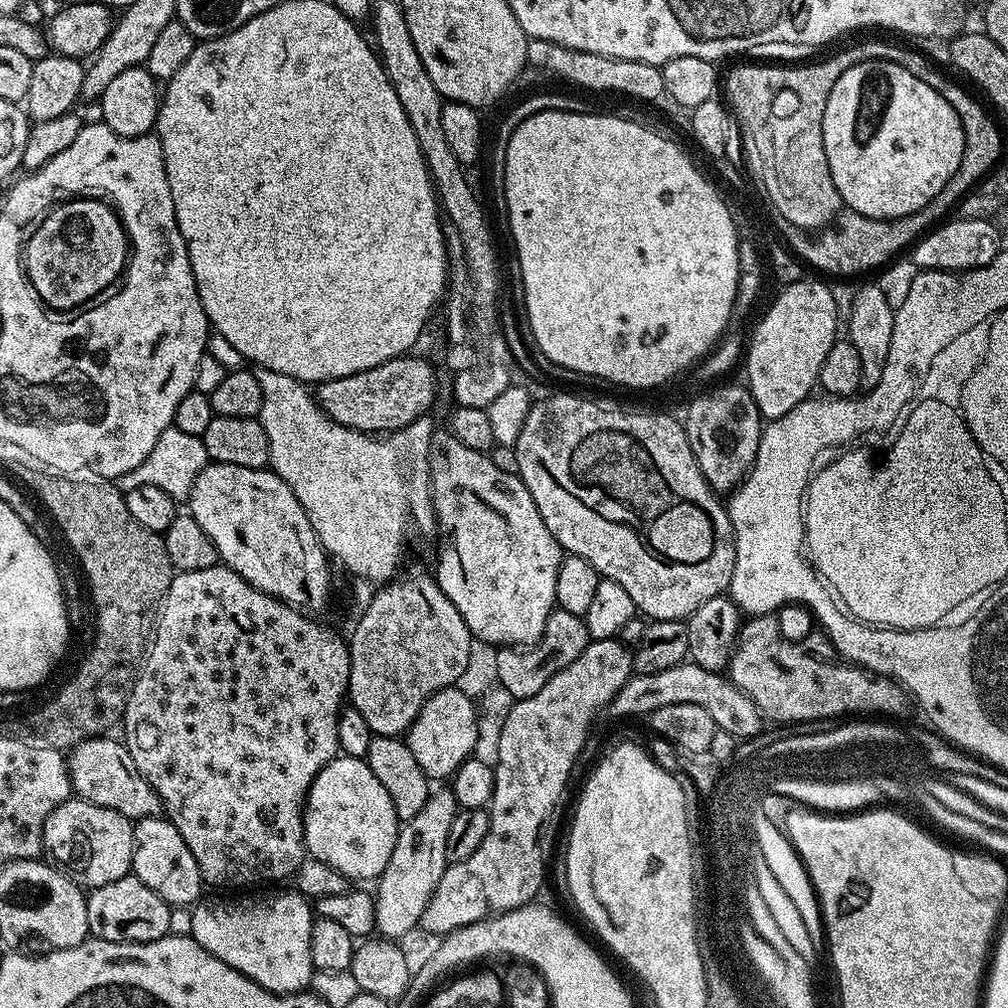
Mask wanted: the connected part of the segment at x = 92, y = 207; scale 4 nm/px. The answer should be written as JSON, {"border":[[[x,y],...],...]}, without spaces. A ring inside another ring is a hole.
{"border":[[[74,194],[50,202],[45,207],[44,220],[26,230],[26,242],[22,248],[22,276],[32,291],[36,304],[42,312],[78,312],[90,300],[98,298],[98,288],[116,288],[116,284],[126,284],[132,268],[132,240],[128,230],[118,216],[122,214],[120,204],[112,196],[96,194]]]}

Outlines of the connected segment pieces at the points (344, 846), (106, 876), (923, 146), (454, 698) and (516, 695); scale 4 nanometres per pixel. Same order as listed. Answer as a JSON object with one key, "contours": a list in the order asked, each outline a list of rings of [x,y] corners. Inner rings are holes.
{"contours":[[[[337,755],[314,778],[304,805],[304,846],[307,855],[334,866],[352,882],[375,881],[386,870],[402,822],[386,794],[386,786],[374,778],[367,759]]],[[[73,798],[62,802],[62,806],[58,806],[44,823],[44,852],[52,855],[51,859],[77,884],[88,890],[101,888],[110,882],[118,882],[118,878],[132,872],[132,851],[134,850],[132,825],[133,821],[114,810],[92,804],[88,800]]],[[[867,60],[850,66],[844,71],[842,78],[838,78],[838,82],[834,82],[834,90],[830,90],[830,94],[826,98],[826,110],[822,114],[822,120],[824,121],[824,140],[832,160],[834,186],[838,190],[841,201],[847,207],[849,204],[852,207],[849,209],[858,216],[869,216],[875,220],[893,220],[922,210],[940,193],[942,186],[946,186],[946,182],[950,182],[950,178],[954,178],[954,174],[962,162],[964,127],[954,106],[950,106],[950,102],[946,102],[946,98],[942,98],[942,94],[938,94],[938,90],[934,90],[934,86],[922,82],[922,78],[910,74],[910,70],[906,66],[898,66],[898,62]]],[[[457,686],[443,688],[429,698],[426,706],[422,706],[418,718],[408,727],[406,742],[410,746],[410,754],[414,754],[418,766],[422,766],[429,781],[447,781],[458,770],[458,766],[462,766],[462,762],[473,755],[475,744],[479,738],[480,719],[477,701],[473,697],[467,696]]],[[[556,608],[546,622],[544,637],[539,644],[529,647],[527,650],[521,650],[516,646],[504,646],[496,652],[497,678],[502,686],[510,692],[513,701],[525,700],[538,694],[538,690],[542,690],[542,686],[546,686],[546,682],[550,682],[550,678],[554,678],[554,674],[558,674],[558,670],[566,670],[566,666],[570,666],[570,662],[574,662],[574,658],[578,658],[578,654],[582,654],[582,650],[586,650],[589,642],[588,627],[584,618]]]]}

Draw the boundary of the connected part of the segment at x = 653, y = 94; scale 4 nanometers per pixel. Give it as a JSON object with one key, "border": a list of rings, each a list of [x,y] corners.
{"border":[[[529,39],[528,42],[528,64],[531,65],[531,67],[541,68],[544,72],[549,72],[552,76],[557,76],[560,80],[569,80],[572,84],[577,84],[577,89],[580,90],[587,90],[589,93],[592,94],[609,94],[608,92],[617,92],[620,96],[628,96],[624,98],[631,98],[633,101],[636,102],[656,102],[652,100],[656,100],[659,98],[659,96],[663,97],[665,95],[664,90],[664,74],[663,71],[657,65],[655,64],[647,64],[646,62],[634,62],[633,60],[619,60],[618,58],[606,58],[602,54],[586,54],[582,50],[570,50],[566,46],[558,46],[558,42],[546,42],[545,40],[533,40]]]}

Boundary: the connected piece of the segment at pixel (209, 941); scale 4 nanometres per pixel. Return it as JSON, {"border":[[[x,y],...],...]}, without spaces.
{"border":[[[260,890],[257,896],[236,894],[233,900],[201,899],[192,908],[192,936],[214,958],[234,966],[246,978],[271,992],[289,996],[311,985],[314,908],[301,892]]]}

